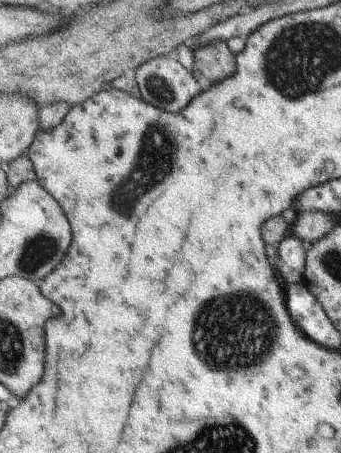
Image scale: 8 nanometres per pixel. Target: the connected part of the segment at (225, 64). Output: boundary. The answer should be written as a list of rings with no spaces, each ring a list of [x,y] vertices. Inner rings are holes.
[[[214,41],[208,47],[194,49],[194,66],[200,77],[208,84],[220,84],[237,75],[237,57],[224,41]]]

